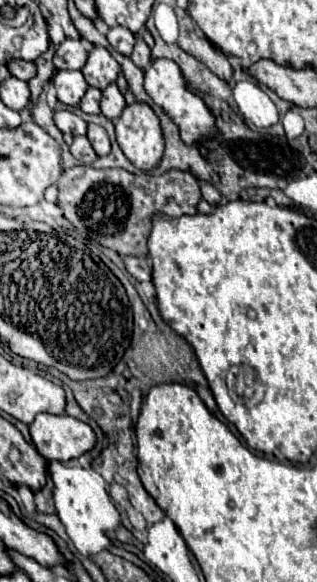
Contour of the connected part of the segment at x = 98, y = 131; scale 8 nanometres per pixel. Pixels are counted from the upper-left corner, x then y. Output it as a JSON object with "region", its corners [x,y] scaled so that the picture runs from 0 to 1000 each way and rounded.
{"region":[[[278,213],[271,234],[278,234],[278,241],[284,241],[284,247],[309,268],[334,268],[347,261],[347,241],[341,241],[341,230],[322,216]]]}

